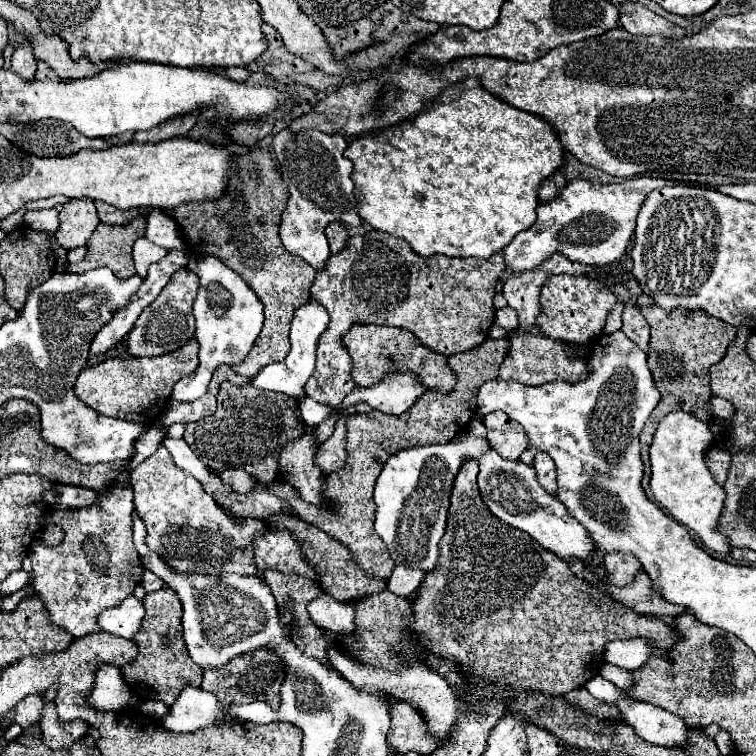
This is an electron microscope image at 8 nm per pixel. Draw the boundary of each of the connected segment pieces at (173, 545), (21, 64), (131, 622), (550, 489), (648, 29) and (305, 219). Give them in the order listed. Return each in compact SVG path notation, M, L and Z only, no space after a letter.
M158 448L130 472L134 504L148 528L148 548L154 550L178 574L244 574L256 576L254 538L264 536L268 526L262 520L236 520L216 504L200 484L182 472L166 448Z
M30 44L18 46L12 56L12 72L24 80L34 80L36 74L36 58L32 54Z
M128 596L120 606L102 612L98 624L102 624L104 632L118 634L132 640L134 634L140 630L140 622L144 614L146 614L144 604L136 596Z
M542 452L536 454L534 458L534 470L536 470L536 480L538 484L548 492L548 494L556 494L556 468L554 462L550 460L550 456L546 458Z
M634 2L622 6L620 24L622 24L624 30L628 30L630 34L636 34L636 36L658 34L658 36L666 36L666 38L672 38L672 40L682 40L686 36L684 28L670 24L668 20L654 14L646 6L634 4Z
M284 128L274 136L272 148L290 192L288 208L282 214L280 222L282 244L290 254L304 258L314 270L320 270L330 257L324 233L326 224L340 222L352 228L360 228L366 224L356 212L354 182L350 178L352 162L342 156L342 152L346 150L346 140L340 134L328 136L318 130L292 132L290 128Z

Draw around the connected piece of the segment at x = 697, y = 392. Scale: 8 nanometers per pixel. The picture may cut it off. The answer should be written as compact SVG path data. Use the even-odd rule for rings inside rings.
M656 304L642 306L640 312L650 324L648 368L654 376L656 388L662 394L658 406L654 408L642 430L642 440L650 444L658 422L666 414L670 414L672 410L696 412L706 406L706 400L710 400L712 396L710 366L724 358L730 342L736 338L736 328L718 318L706 316L704 312L666 312Z

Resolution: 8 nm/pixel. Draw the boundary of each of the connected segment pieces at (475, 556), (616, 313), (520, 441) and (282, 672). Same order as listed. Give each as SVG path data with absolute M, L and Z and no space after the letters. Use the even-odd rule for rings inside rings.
M468 460L454 480L450 498L450 516L446 532L440 540L440 558L432 572L426 574L414 600L414 632L430 652L450 658L470 676L480 676L484 682L494 680L512 688L536 690L546 694L566 694L582 688L600 672L604 646L610 640L644 636L660 648L670 650L680 638L676 628L654 616L642 616L628 606L610 600L594 584L572 574L570 566L542 548L530 534L516 530L498 520L482 502L478 486L478 462Z
M617 302L611 312L609 313L606 324L603 328L604 334L612 334L622 327L622 312L624 311L625 305Z
M490 412L484 416L484 426L488 430L488 440L492 448L506 460L518 460L518 456L528 448L524 428L510 420L504 412Z
M258 648L254 652L236 656L222 670L204 670L204 680L202 680L200 688L212 692L226 706L230 706L230 704L250 704L254 700L264 700L274 710L278 710L280 688L282 688L284 678L286 678L286 666L284 666L282 658L276 652L272 652L270 648Z

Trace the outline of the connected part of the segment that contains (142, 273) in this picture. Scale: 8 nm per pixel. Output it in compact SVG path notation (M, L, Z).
M138 238L134 242L134 248L132 248L132 254L134 254L134 264L136 264L136 274L140 278L146 278L146 272L148 272L148 266L154 264L154 262L160 262L168 252L156 244L152 244L150 240L146 238Z

